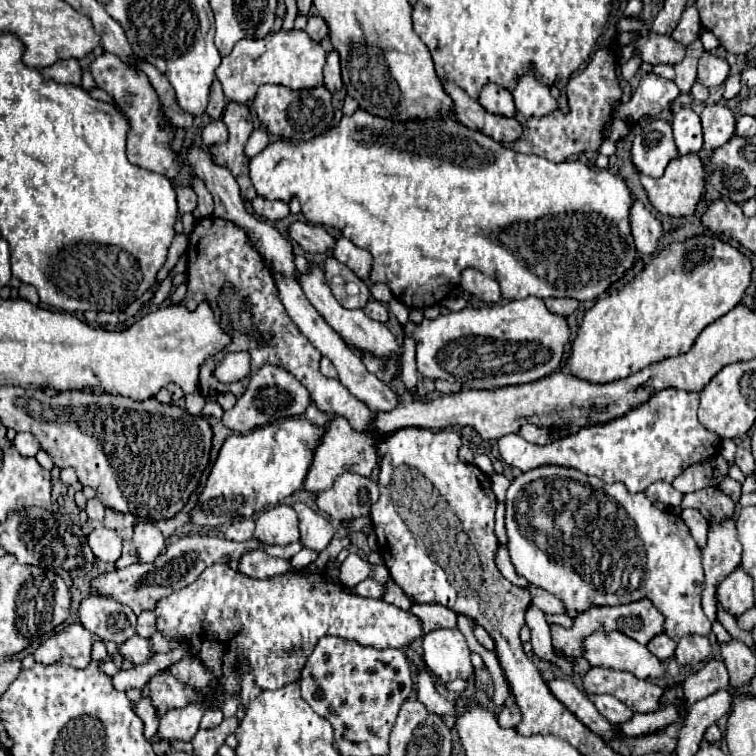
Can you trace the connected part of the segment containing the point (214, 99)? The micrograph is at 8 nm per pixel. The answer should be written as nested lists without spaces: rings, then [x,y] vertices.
[[[214,80],[214,82],[212,82],[212,88],[210,88],[210,102],[208,102],[206,114],[208,114],[212,120],[218,120],[218,118],[222,116],[224,108],[226,108],[226,98],[224,98],[224,94],[222,94],[222,86],[220,86],[218,80]]]

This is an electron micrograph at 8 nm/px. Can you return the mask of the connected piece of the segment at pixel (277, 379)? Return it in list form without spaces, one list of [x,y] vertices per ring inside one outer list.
[[[264,364],[256,374],[250,376],[250,384],[248,384],[246,392],[238,398],[236,406],[232,410],[224,412],[222,424],[234,432],[246,434],[258,426],[266,426],[266,424],[286,420],[286,418],[302,416],[308,406],[310,406],[310,392],[290,372],[286,372],[280,366]]]

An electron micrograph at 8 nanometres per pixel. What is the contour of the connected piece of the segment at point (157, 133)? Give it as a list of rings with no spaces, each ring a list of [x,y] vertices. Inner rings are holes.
[[[102,54],[94,60],[94,64],[90,64],[90,72],[98,84],[98,88],[102,88],[104,92],[108,92],[114,102],[116,108],[126,116],[126,120],[130,122],[130,130],[128,130],[128,160],[140,168],[146,168],[150,172],[162,174],[166,178],[174,178],[178,174],[178,156],[170,150],[170,140],[172,136],[172,128],[162,130],[158,126],[160,122],[160,104],[158,104],[158,94],[154,92],[150,80],[146,74],[138,74],[136,70],[128,68],[116,54]]]

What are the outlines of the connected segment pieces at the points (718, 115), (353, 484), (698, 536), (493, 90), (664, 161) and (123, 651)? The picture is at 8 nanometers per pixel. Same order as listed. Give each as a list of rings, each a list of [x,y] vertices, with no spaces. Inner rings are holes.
[[[720,104],[706,106],[700,114],[702,118],[702,130],[704,130],[704,150],[712,152],[726,144],[734,136],[734,114]]]
[[[344,472],[336,478],[330,490],[316,496],[316,506],[322,514],[328,514],[334,520],[352,520],[370,514],[370,508],[378,498],[380,490],[376,482],[354,472]]]
[[[692,508],[682,510],[680,516],[682,516],[682,520],[686,522],[686,526],[690,528],[692,538],[698,542],[698,548],[704,550],[706,538],[708,538],[708,522],[706,522],[706,518],[704,518],[698,510],[692,510]]]
[[[488,82],[478,96],[478,102],[492,114],[500,114],[500,116],[514,116],[516,108],[514,108],[514,100],[512,94],[506,88],[500,88],[494,82]]]
[[[648,120],[636,124],[632,140],[632,164],[636,172],[650,178],[660,178],[666,166],[678,158],[678,150],[672,138],[672,128],[666,120]]]
[[[134,634],[132,638],[128,638],[126,642],[122,642],[122,646],[118,646],[118,656],[122,660],[128,660],[132,664],[144,664],[150,658],[150,642],[140,638],[138,634]]]

